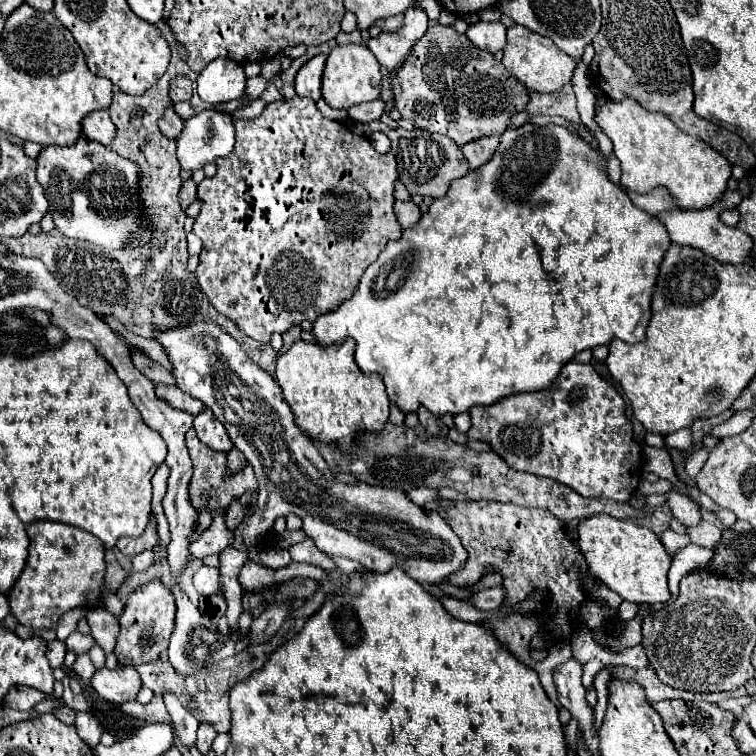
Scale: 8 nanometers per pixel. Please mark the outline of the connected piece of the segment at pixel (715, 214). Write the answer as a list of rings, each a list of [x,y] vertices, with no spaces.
[[[727,190],[725,195],[718,200],[713,206],[703,208],[703,210],[685,210],[685,212],[663,212],[659,214],[659,220],[665,224],[669,238],[673,244],[683,244],[683,246],[693,246],[703,250],[705,254],[713,256],[719,262],[725,264],[747,264],[751,262],[751,250],[753,250],[753,240],[747,238],[747,234],[743,234],[741,230],[735,230],[727,224],[723,224],[719,220],[719,210],[728,209],[730,203],[740,204],[742,200],[741,194],[736,190]]]

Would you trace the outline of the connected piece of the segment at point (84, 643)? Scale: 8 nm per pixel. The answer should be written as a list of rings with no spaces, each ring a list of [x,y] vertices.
[[[75,630],[67,640],[67,650],[75,652],[75,654],[83,654],[83,652],[89,652],[89,648],[95,644],[95,640],[89,636],[89,634],[81,634],[79,630]]]

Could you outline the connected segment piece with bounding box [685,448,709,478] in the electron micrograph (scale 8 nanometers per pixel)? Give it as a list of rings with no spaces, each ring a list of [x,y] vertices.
[[[701,448],[693,454],[690,460],[686,461],[685,471],[691,478],[696,477],[698,472],[701,470],[708,458],[708,454],[709,452],[705,450],[705,448]]]

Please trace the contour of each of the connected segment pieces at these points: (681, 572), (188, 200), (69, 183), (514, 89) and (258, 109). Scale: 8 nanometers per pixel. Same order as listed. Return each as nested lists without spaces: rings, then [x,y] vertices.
[[[689,544],[687,548],[679,550],[677,554],[673,554],[673,562],[671,562],[671,570],[669,570],[669,592],[673,598],[679,596],[679,580],[699,568],[705,568],[707,562],[711,560],[713,552],[695,544]]]
[[[189,178],[183,182],[181,190],[179,190],[179,202],[181,202],[181,208],[185,210],[189,204],[193,204],[193,200],[197,198],[197,184]]]
[[[81,136],[73,146],[45,146],[37,156],[37,178],[45,188],[49,212],[61,234],[111,250],[151,240],[149,228],[137,222],[141,214],[137,202],[139,168],[99,142]]]
[[[431,26],[411,48],[405,62],[391,74],[391,94],[395,108],[415,128],[449,136],[457,146],[465,146],[483,136],[501,136],[511,128],[511,118],[527,108],[529,90],[515,76],[507,74],[505,66],[493,58],[491,52],[479,50],[465,36],[451,26]]]
[[[257,98],[256,100],[252,101],[250,105],[243,109],[236,109],[232,111],[230,114],[233,116],[234,119],[254,119],[258,117],[266,106],[266,102],[261,99]]]

